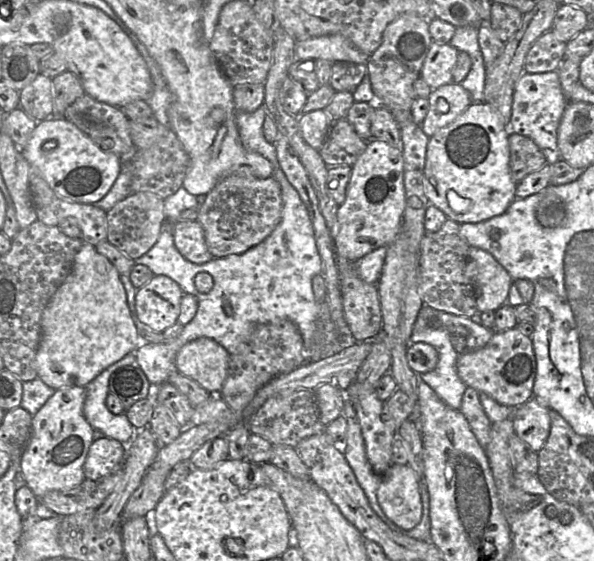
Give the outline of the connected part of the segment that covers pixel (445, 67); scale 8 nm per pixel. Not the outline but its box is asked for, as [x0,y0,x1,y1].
[421,43,459,89]

